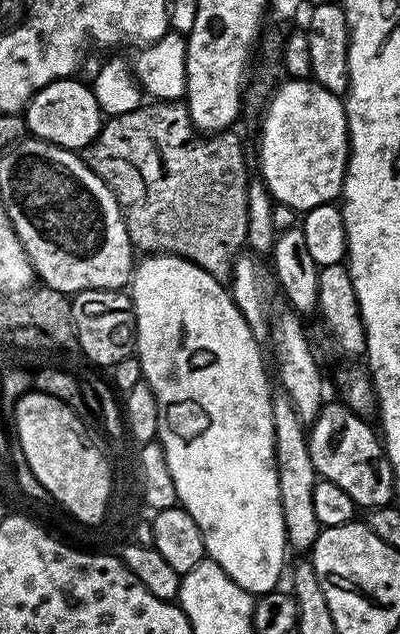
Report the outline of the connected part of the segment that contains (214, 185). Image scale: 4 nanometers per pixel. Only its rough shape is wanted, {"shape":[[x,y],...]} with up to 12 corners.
{"shape":[[143,102],[82,149],[132,245],[230,281],[249,230],[235,130]]}

